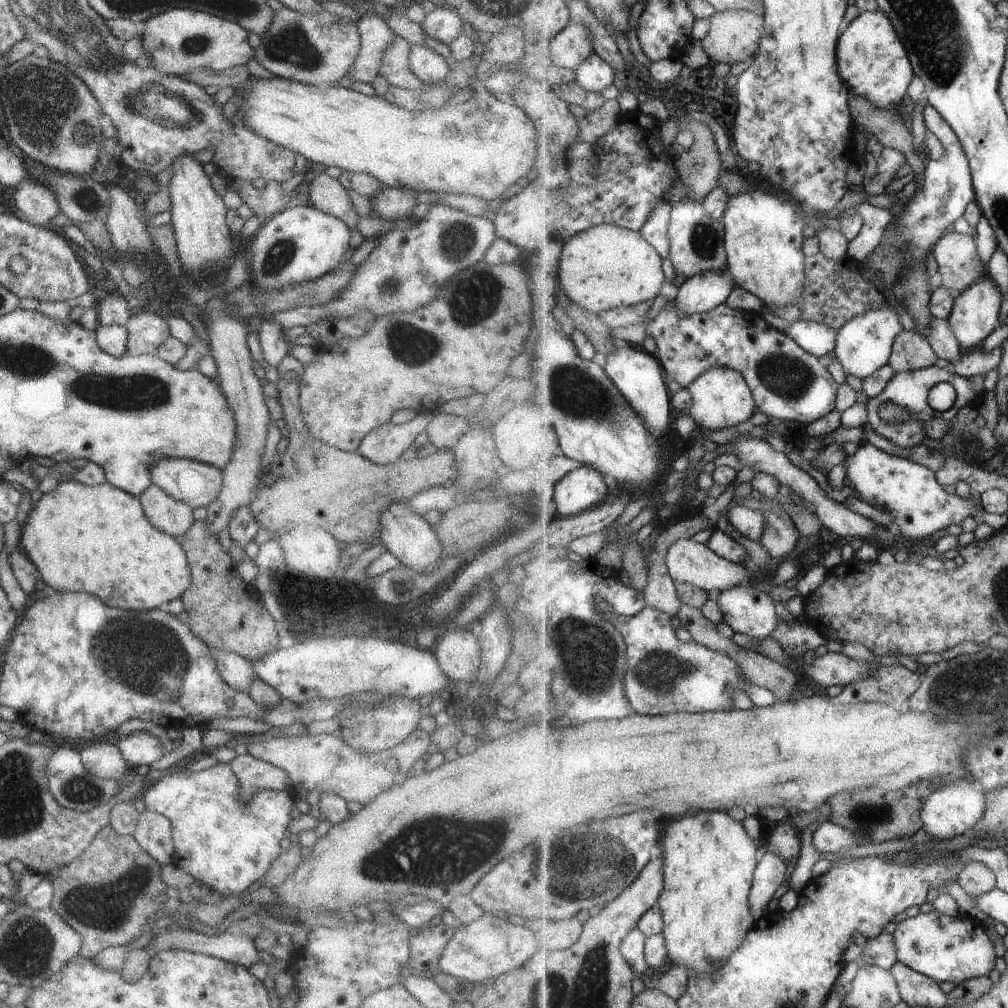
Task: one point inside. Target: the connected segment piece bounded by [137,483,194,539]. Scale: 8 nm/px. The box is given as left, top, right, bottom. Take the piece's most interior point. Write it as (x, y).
(173, 517)

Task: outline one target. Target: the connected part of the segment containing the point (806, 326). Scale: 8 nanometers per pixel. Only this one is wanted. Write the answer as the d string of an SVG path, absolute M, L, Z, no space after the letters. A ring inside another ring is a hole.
M795 321L785 331L805 350L817 356L834 352L838 330L832 326L813 321Z

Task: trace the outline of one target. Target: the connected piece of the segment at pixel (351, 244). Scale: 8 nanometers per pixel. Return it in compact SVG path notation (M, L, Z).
M322 172L313 177L307 194L313 208L338 218L349 227L348 248L355 249L363 240L355 229L355 221L359 216L339 181Z

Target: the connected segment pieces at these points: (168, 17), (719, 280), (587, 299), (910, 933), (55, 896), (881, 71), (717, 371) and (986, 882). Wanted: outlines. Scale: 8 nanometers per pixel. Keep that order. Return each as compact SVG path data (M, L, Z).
M176 8L164 10L144 20L138 35L142 38L141 44L144 52L150 54L150 63L155 70L164 75L180 77L195 69L209 69L217 72L245 65L251 58L254 58L254 50L247 43L247 33L238 24L220 19L212 14L188 8Z
M712 270L688 278L679 286L675 302L688 315L706 313L727 302L735 282L725 271Z
M597 225L567 238L559 276L560 286L570 300L598 315L617 307L654 301L666 281L656 247L640 231L617 225Z
M939 911L919 913L916 917L901 921L894 932L898 960L940 983L953 982L957 986L972 978L987 977L995 970L997 951L986 929L981 922L967 914L952 917Z
M107 824L96 832L79 856L54 872L58 876L51 880L52 899L49 908L81 937L79 956L91 959L104 948L127 943L140 934L141 926L149 917L157 916L152 913L161 910L167 898L167 885L160 877L160 867L156 860L141 850L131 835L118 835Z
M863 11L853 19L840 36L837 64L840 77L848 90L872 102L878 109L889 111L899 108L915 78L908 50L885 11Z
M715 367L705 371L688 386L687 390L693 399L689 413L693 415L698 426L707 431L721 430L729 426L746 426L749 418L757 412L756 399L745 377L729 367Z
M968 862L959 875L958 883L972 897L979 897L982 894L991 892L998 886L995 873L982 862Z

